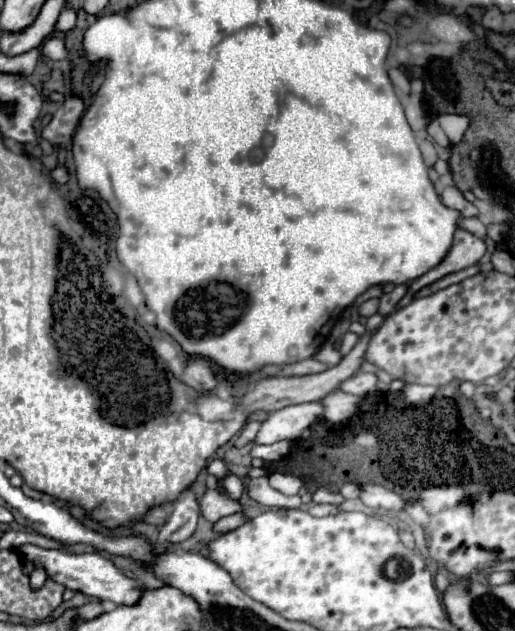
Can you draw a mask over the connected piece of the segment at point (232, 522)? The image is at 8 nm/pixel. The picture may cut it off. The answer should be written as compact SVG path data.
M236 512L236 514L224 516L224 518L220 518L220 520L214 524L214 532L218 532L218 534L226 534L226 532L238 528L242 522L248 522L248 516L242 514L242 512Z

